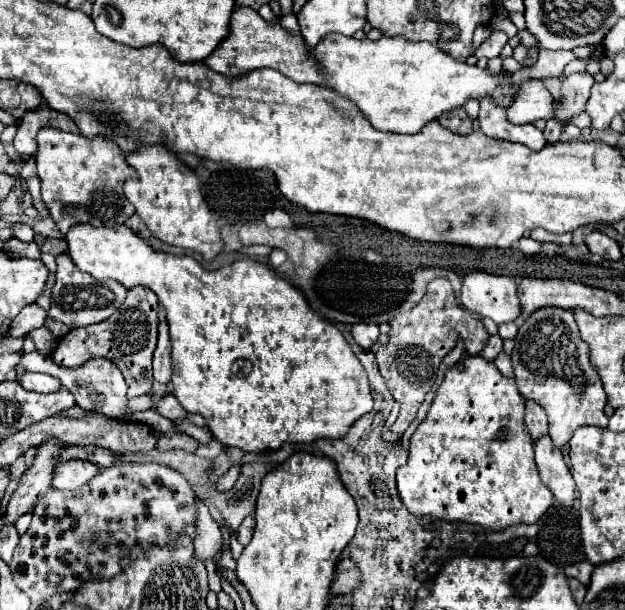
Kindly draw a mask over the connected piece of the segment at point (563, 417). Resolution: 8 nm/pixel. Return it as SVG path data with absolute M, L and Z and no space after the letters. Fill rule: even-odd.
M541 307L535 313L531 313L523 323L519 325L517 337L515 337L515 349L511 353L513 369L515 369L515 383L519 391L525 395L525 399L535 401L541 405L549 417L549 435L553 439L555 447L565 447L571 439L571 435L583 427L583 425L595 425L595 427L607 427L609 417L605 415L607 395L603 391L603 383L599 373L593 369L589 361L589 345L581 339L573 311L561 309L561 307Z

